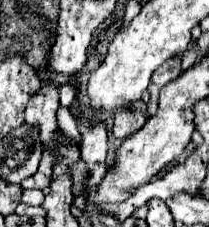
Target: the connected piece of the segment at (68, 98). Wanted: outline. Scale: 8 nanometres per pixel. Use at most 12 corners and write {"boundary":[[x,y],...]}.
{"boundary":[[55,81],[59,91],[60,105],[69,107],[75,97],[72,84],[60,84]]}

